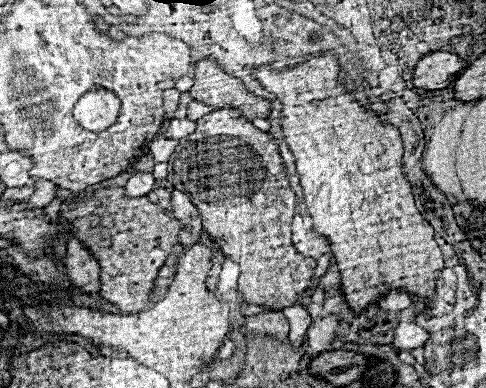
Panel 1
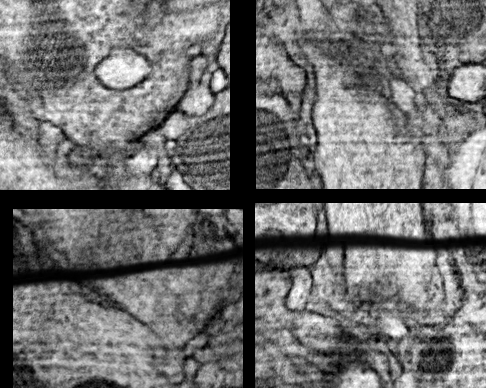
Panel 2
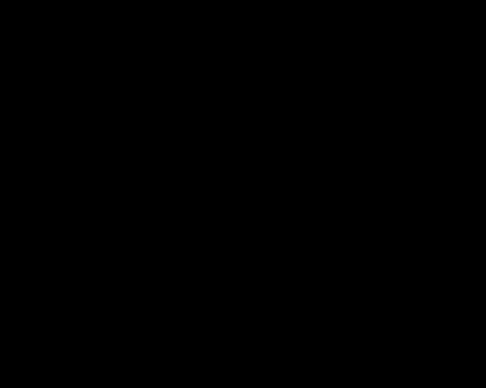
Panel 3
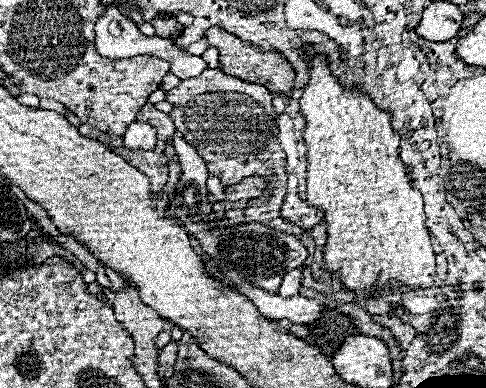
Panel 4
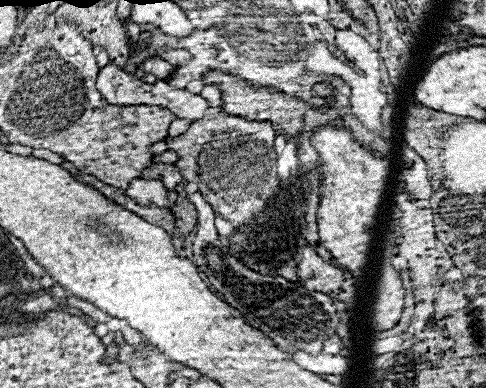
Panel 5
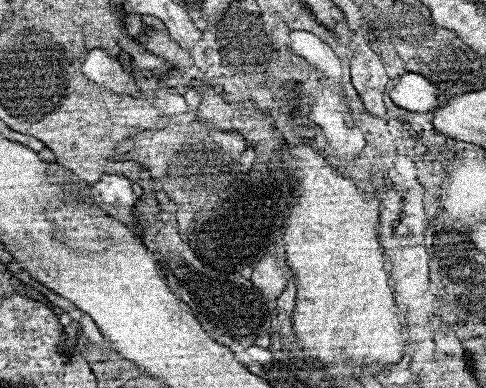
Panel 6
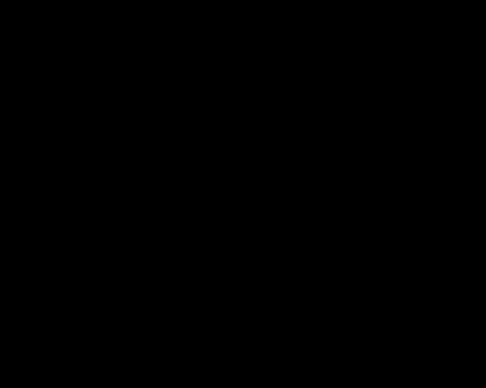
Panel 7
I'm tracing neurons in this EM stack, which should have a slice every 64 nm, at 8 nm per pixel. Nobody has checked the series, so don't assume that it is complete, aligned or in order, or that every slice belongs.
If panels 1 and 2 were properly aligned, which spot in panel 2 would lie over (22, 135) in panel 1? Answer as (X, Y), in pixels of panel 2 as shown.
(33, 78)

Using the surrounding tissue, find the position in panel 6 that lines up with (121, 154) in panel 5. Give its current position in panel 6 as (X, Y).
(98, 146)

